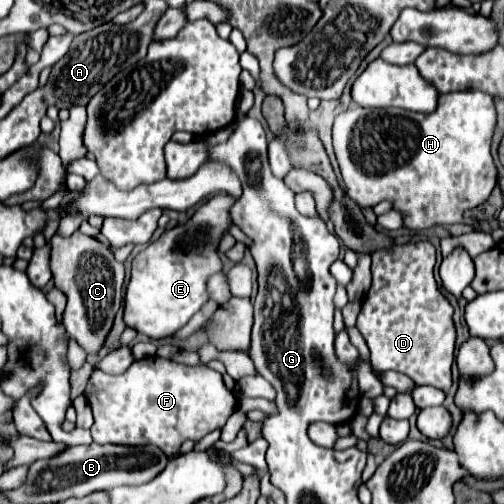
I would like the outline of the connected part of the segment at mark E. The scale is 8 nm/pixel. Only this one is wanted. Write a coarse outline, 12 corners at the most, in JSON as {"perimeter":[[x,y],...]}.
{"perimeter":[[216,194],[132,262],[124,322],[178,332],[210,300],[236,200]]}

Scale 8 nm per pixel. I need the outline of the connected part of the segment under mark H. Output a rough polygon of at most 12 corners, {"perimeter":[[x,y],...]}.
{"perimeter":[[496,104],[348,108],[344,190],[404,228],[462,222],[496,186]]}

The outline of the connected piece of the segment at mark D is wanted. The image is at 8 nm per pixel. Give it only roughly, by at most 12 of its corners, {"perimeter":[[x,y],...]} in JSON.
{"perimeter":[[428,240],[372,254],[372,368],[448,392],[454,310]]}

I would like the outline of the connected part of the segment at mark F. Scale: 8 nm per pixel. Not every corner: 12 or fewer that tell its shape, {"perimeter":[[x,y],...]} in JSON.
{"perimeter":[[164,358],[94,368],[96,444],[174,456],[236,410],[222,374]]}

